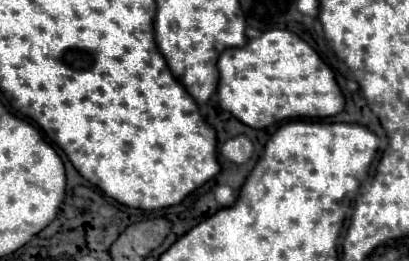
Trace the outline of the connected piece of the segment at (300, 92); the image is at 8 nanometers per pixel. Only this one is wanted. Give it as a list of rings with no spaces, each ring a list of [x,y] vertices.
[[[271,29],[243,47],[225,49],[217,63],[219,105],[253,129],[265,129],[285,119],[323,119],[343,111],[345,97],[333,69],[299,35]]]

